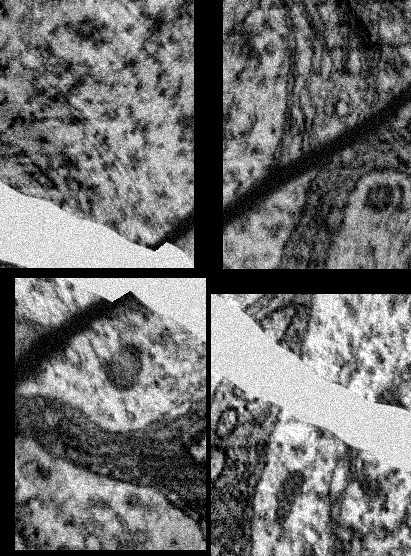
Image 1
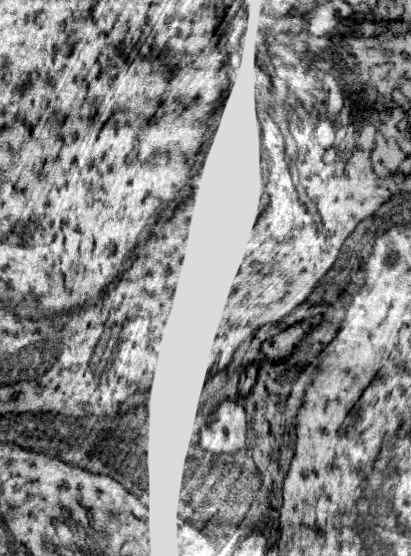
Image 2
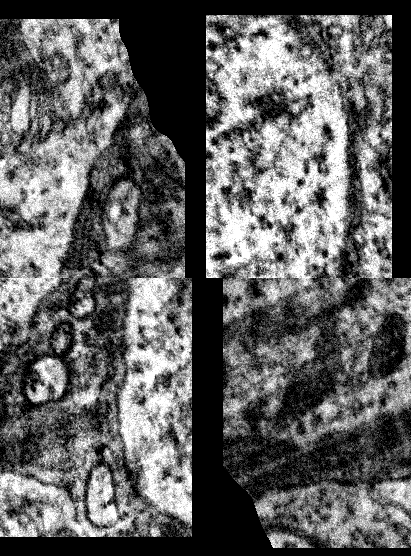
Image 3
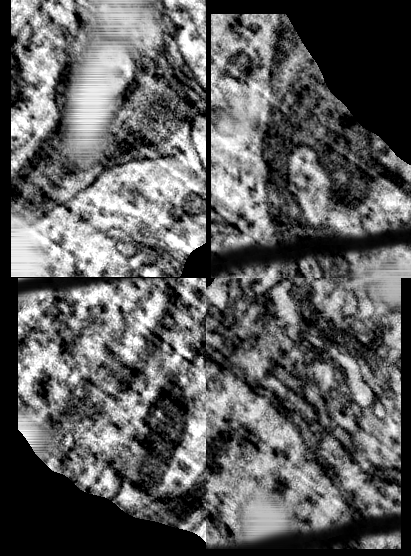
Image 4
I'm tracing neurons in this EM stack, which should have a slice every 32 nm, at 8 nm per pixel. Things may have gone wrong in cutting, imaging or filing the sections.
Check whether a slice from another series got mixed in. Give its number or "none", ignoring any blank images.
none

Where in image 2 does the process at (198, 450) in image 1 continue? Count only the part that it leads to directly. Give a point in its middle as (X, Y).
(226, 431)

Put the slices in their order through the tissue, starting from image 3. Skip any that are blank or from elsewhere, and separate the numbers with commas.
3, 4, 2, 1

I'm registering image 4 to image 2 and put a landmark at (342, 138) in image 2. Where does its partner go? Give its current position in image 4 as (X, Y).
(377, 385)

